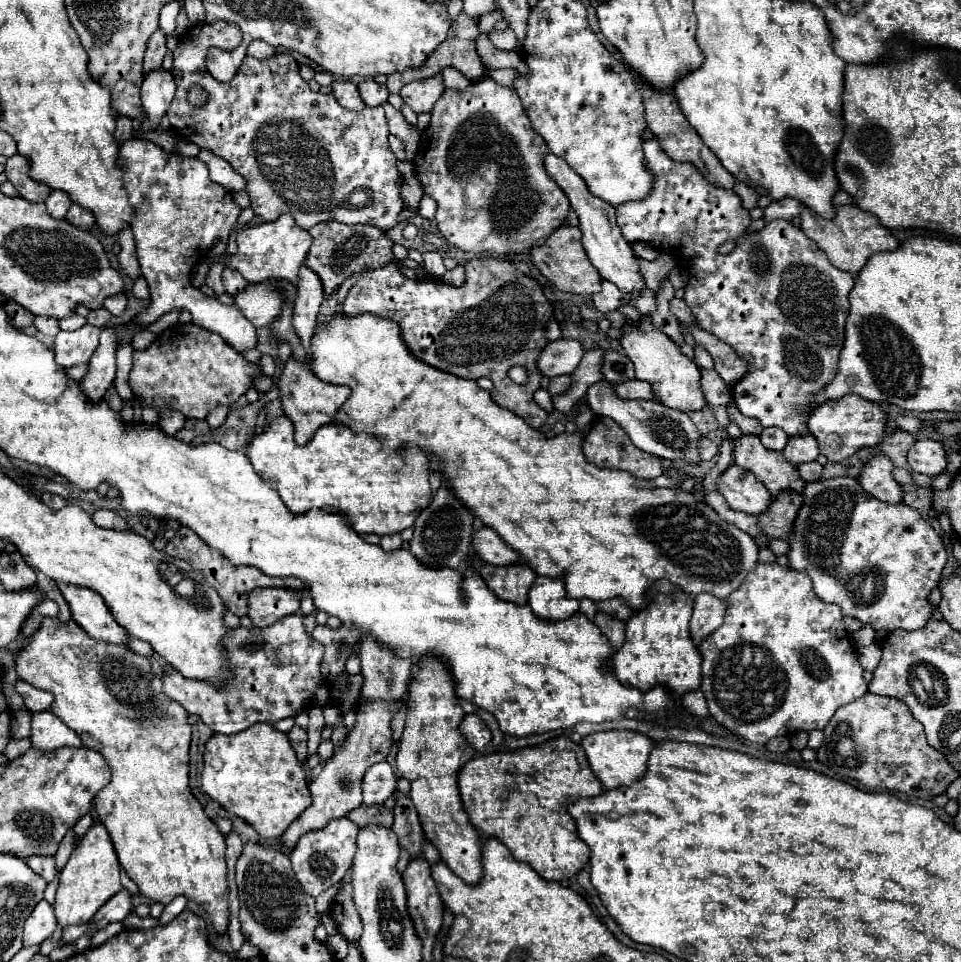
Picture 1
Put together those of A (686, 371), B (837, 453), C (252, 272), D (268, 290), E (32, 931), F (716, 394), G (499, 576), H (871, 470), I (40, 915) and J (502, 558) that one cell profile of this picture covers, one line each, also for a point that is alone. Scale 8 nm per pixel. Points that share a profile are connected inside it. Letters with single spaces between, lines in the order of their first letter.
A
B
C
D
E I
F
G
H
J

